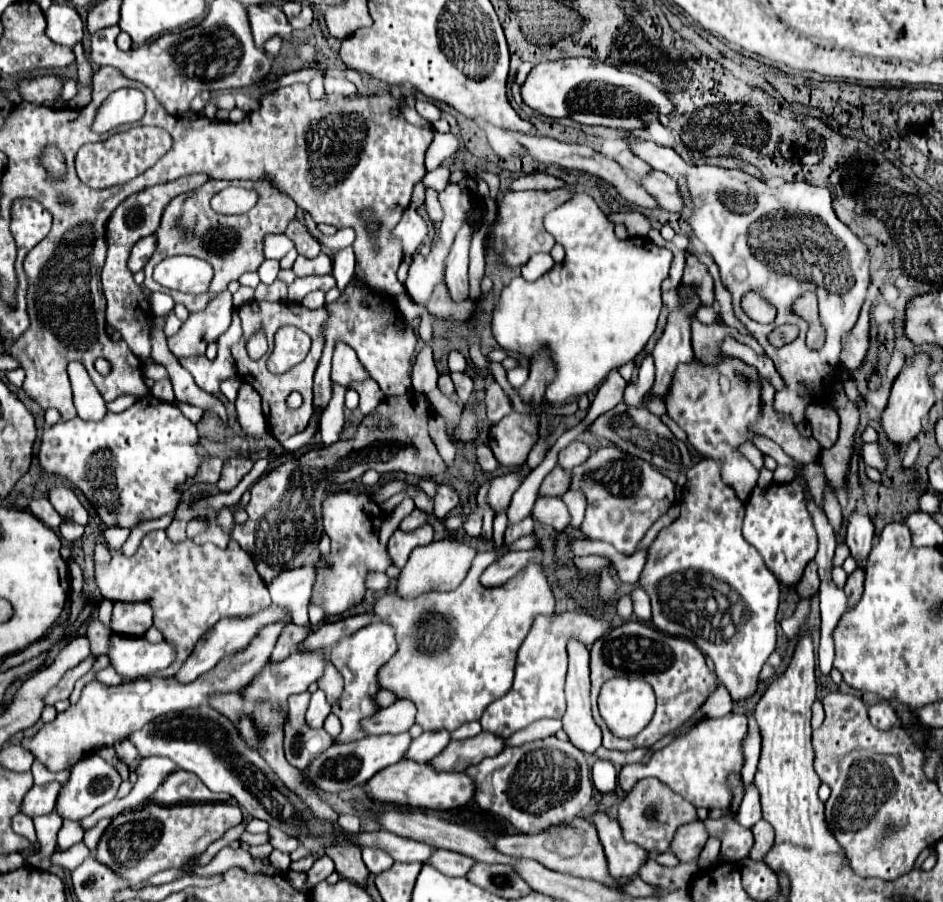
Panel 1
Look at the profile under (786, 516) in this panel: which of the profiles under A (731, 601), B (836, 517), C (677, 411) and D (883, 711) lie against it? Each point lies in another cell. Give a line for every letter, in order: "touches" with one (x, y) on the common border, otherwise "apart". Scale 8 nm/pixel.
A: touches (755, 547)
B: touches (823, 497)
C: touches (750, 494)
D: apart

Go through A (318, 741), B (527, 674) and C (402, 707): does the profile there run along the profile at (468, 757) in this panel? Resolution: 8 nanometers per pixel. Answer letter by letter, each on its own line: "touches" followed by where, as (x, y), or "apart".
A: apart
B: touches (494, 733)
C: apart

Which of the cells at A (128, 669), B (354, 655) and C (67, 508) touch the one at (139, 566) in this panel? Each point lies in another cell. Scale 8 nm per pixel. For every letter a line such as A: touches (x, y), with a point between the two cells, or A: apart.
A: touches (175, 657)
B: apart
C: apart

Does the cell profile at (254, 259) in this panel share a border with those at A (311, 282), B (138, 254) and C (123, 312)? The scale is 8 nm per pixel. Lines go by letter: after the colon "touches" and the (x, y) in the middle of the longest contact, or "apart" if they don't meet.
A: apart
B: touches (153, 253)
C: touches (175, 198)

